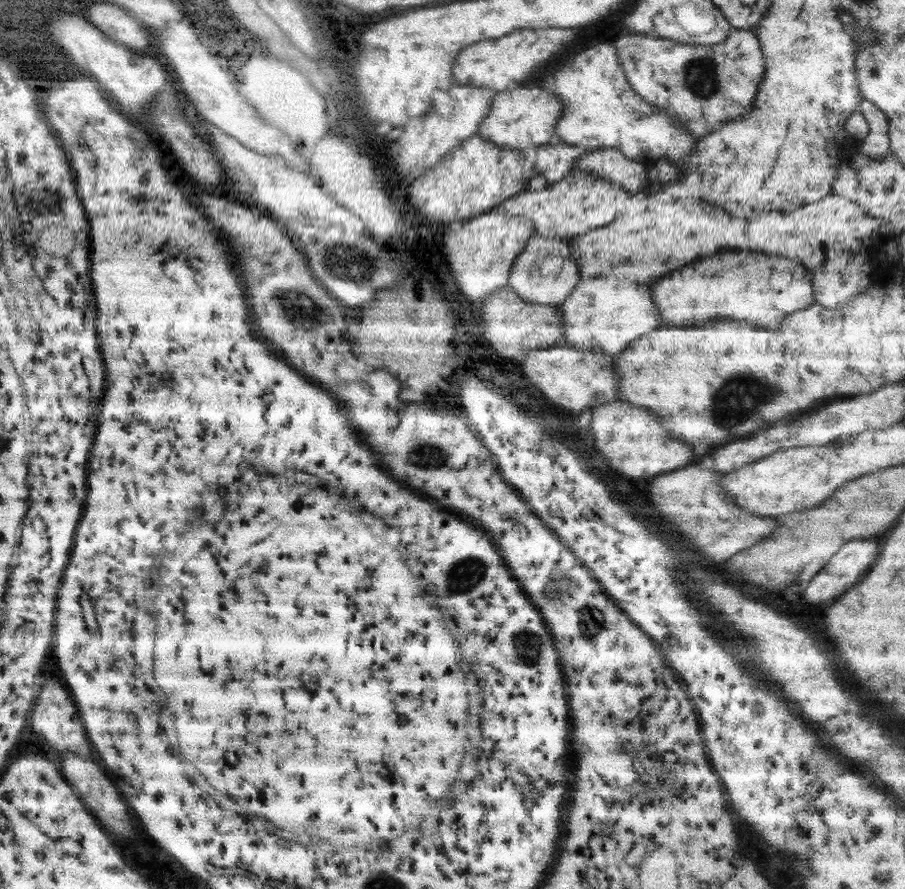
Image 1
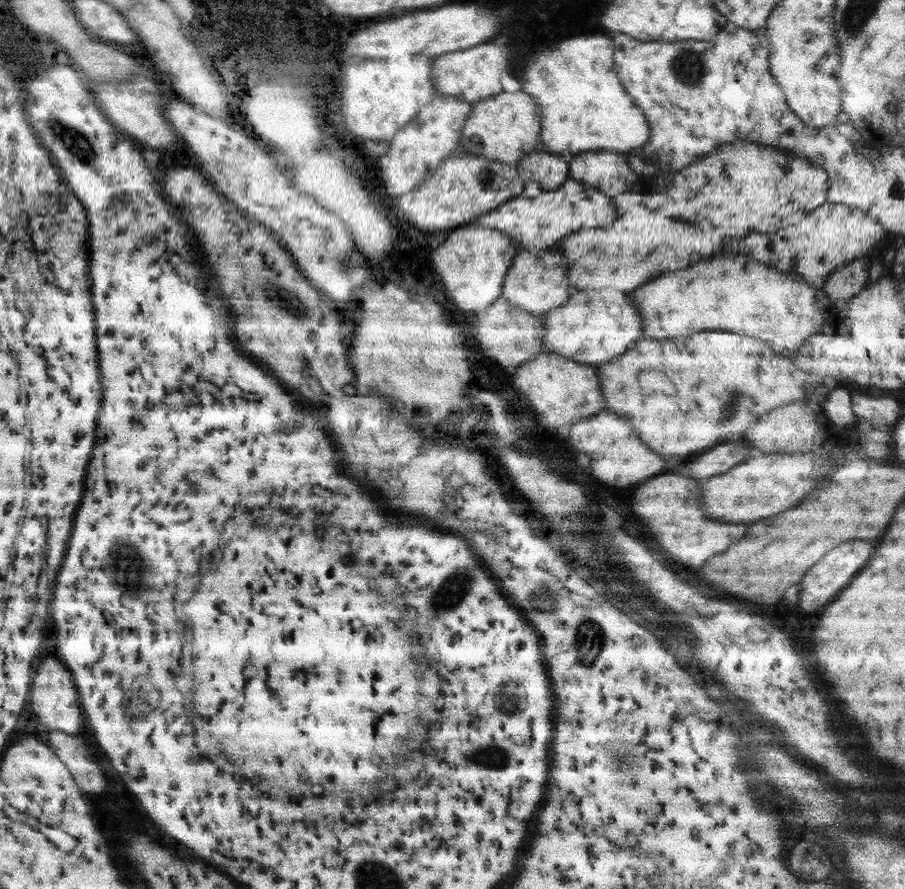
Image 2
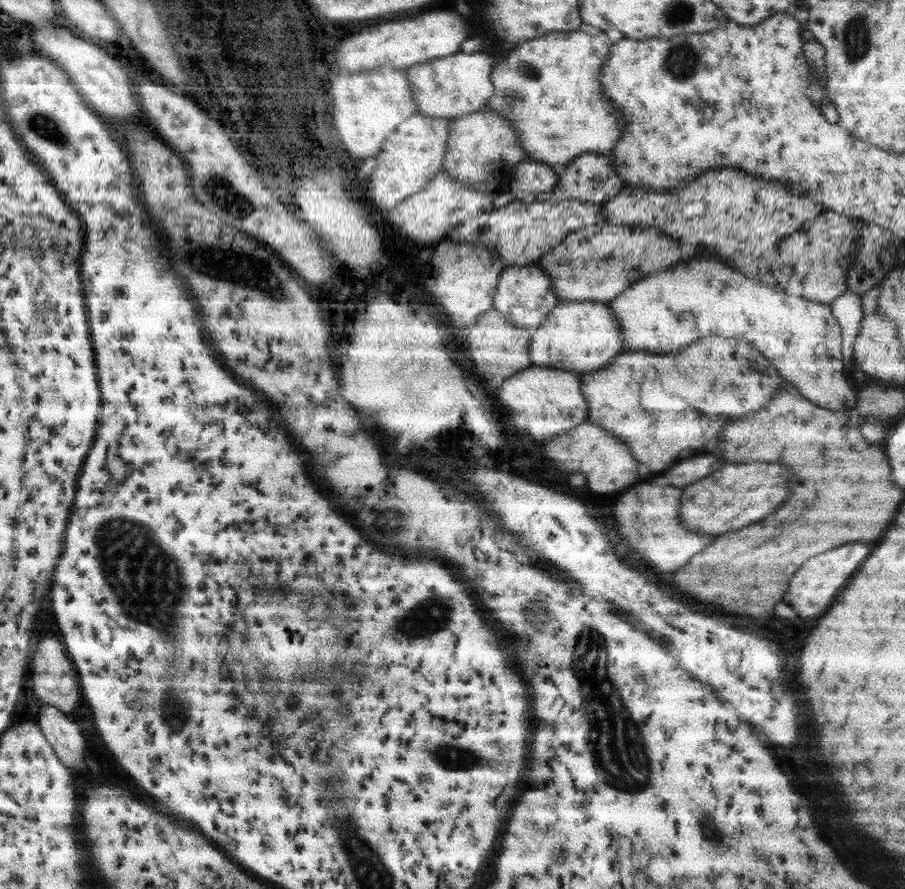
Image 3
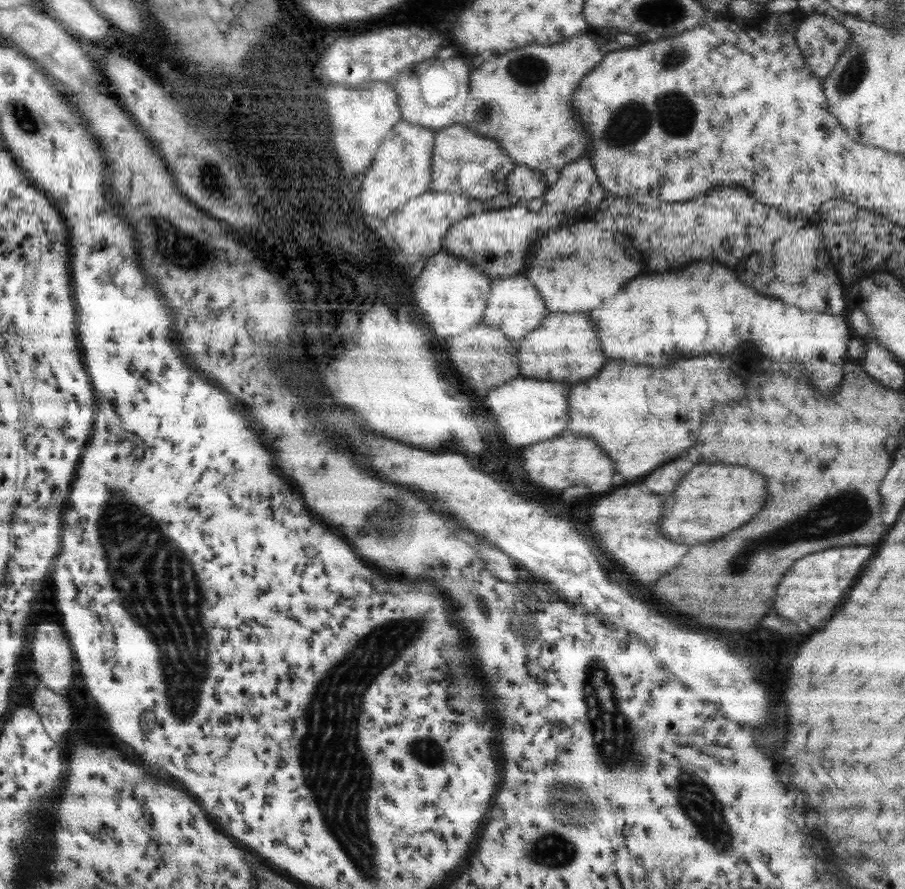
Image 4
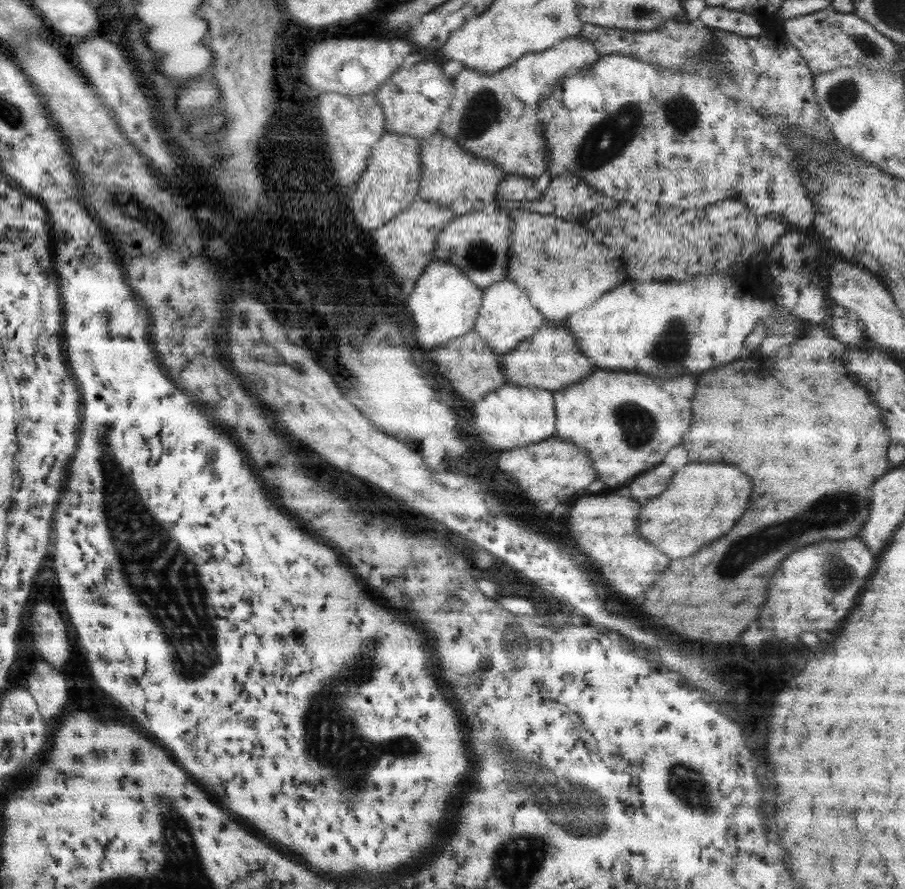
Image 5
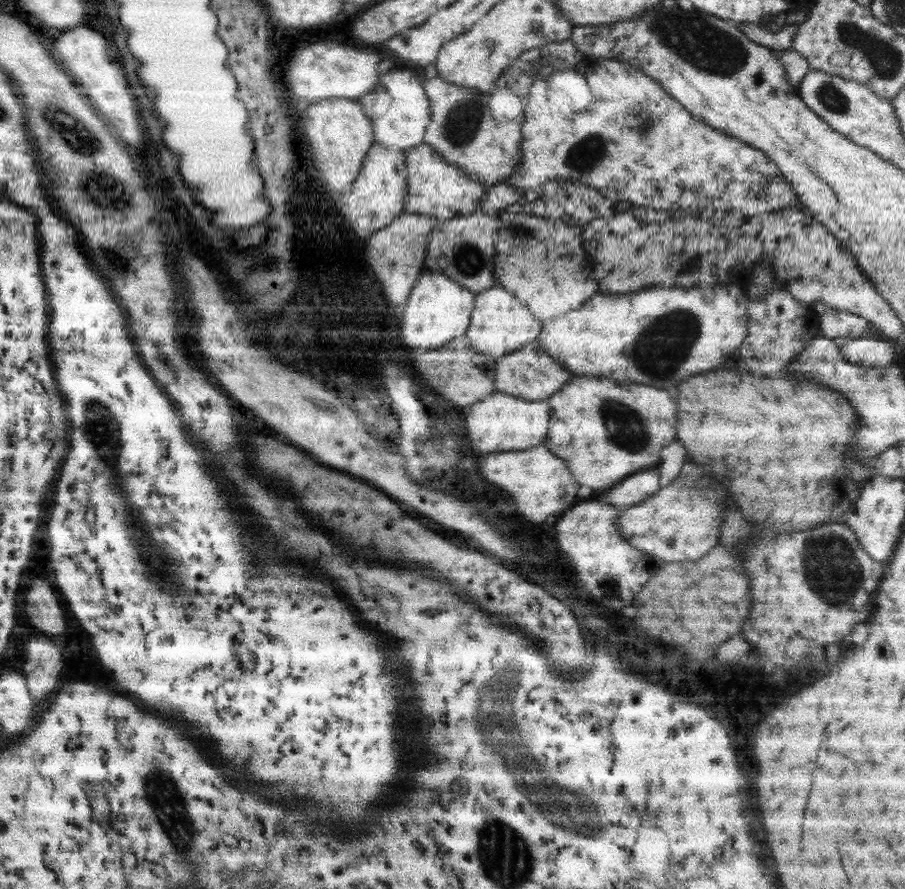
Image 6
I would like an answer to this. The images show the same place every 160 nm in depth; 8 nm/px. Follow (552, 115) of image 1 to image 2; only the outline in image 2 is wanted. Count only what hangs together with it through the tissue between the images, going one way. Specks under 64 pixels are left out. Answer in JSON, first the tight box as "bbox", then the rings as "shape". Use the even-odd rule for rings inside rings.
{"bbox":[458,90,540,166],"shape":[[[521,90],[501,91],[471,105],[470,113],[463,123],[458,150],[469,153],[469,156],[512,166],[526,154],[537,150],[540,144],[540,112],[537,103],[529,95]]]}

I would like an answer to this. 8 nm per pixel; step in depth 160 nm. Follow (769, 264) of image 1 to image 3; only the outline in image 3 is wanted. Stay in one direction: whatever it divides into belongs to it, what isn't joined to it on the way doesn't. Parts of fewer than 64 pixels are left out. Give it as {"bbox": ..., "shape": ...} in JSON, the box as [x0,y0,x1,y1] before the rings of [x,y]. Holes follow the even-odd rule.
{"bbox":[606,256,856,411],"shape":[[[693,256],[689,262],[675,266],[673,270],[655,272],[637,284],[629,286],[614,299],[606,302],[612,315],[619,322],[622,336],[621,352],[651,352],[661,355],[673,352],[689,344],[691,340],[703,336],[725,336],[751,344],[759,350],[770,365],[780,374],[784,383],[794,386],[803,398],[819,408],[831,411],[850,410],[855,406],[856,393],[854,385],[843,378],[843,356],[841,355],[840,326],[830,313],[830,307],[818,302],[809,302],[802,298],[785,294],[782,290],[765,288],[755,284],[747,274],[727,268],[725,264],[705,258]]]}

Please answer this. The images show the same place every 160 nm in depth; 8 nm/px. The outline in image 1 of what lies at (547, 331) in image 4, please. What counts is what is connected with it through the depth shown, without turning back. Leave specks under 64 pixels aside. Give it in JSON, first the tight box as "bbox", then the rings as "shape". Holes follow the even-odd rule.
{"bbox":[557,275,661,357],"shape":[[[613,275],[578,280],[570,295],[557,306],[567,344],[577,351],[607,353],[615,357],[640,336],[661,326],[658,308],[645,284],[616,279]]]}

